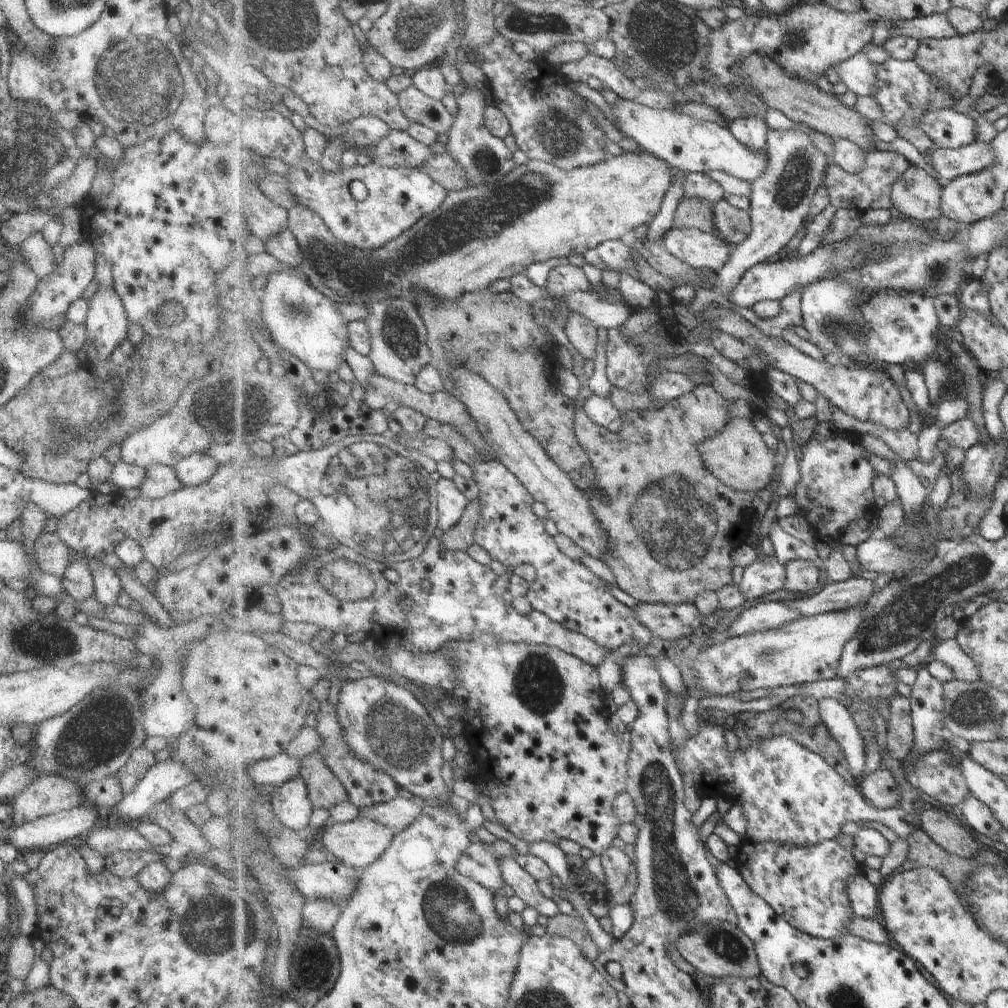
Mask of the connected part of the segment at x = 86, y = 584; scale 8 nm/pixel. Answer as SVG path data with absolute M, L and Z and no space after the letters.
M73 557L61 576L62 590L73 600L83 601L94 596L94 582L84 559Z

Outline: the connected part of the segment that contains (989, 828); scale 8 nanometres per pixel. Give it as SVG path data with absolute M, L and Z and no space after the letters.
M969 794L963 801L959 802L962 820L975 832L984 834L992 840L998 841L999 832L1005 829L1004 826L993 816L993 811L987 804L981 802L975 795Z

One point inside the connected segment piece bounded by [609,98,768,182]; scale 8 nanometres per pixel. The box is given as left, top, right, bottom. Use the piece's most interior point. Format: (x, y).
(694, 145)

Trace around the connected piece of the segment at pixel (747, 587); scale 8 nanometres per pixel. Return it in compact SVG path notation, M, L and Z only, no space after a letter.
M777 555L758 556L754 563L747 565L739 583L746 599L757 600L765 594L786 588L786 565Z

